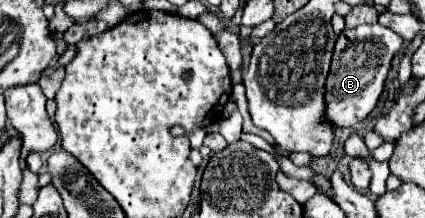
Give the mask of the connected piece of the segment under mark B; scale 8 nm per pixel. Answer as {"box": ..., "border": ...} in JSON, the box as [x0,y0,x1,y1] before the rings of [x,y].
{"box":[326,24,404,128],"border":[[[378,24],[342,30],[336,40],[330,74],[326,78],[326,118],[334,122],[334,128],[350,128],[362,122],[376,108],[390,70],[390,62],[402,44],[404,40],[398,38],[398,34]]]}

